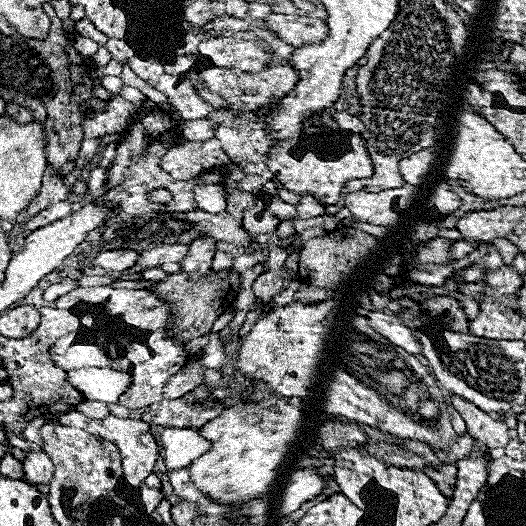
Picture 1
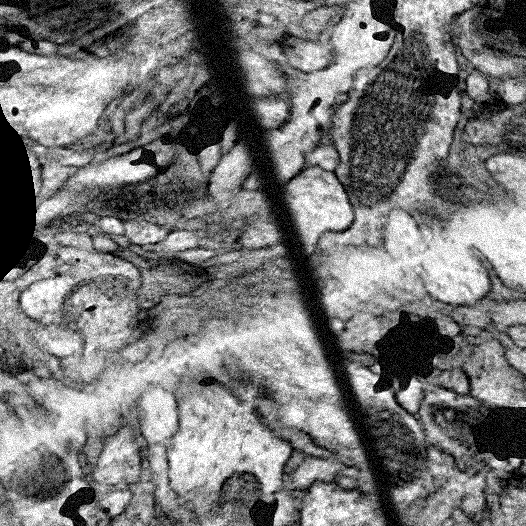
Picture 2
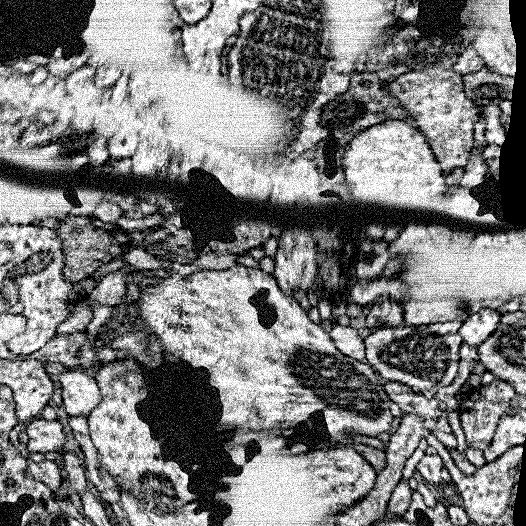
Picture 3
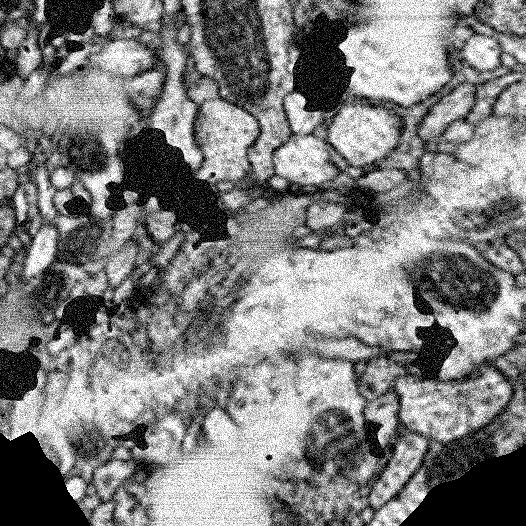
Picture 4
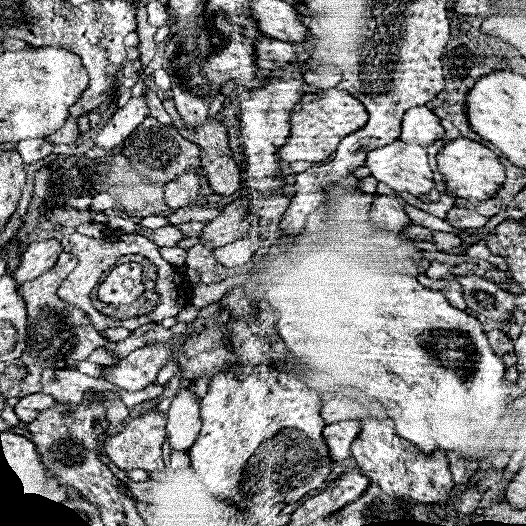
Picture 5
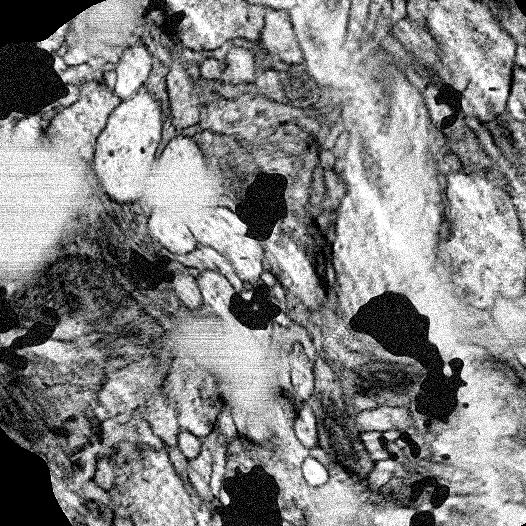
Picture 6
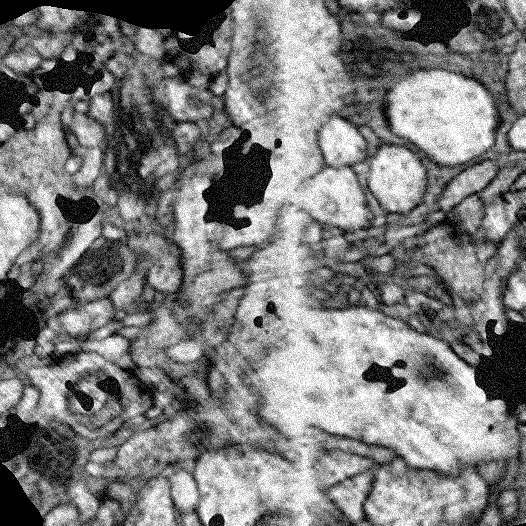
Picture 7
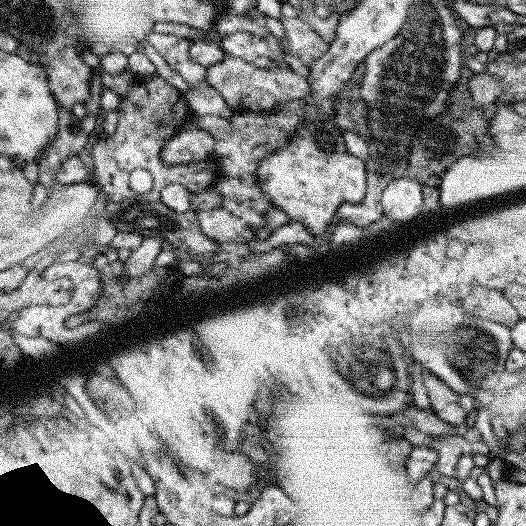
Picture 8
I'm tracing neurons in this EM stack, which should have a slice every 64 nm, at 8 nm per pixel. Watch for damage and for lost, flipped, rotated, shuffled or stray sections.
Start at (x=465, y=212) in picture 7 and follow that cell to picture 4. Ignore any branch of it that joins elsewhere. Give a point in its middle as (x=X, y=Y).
(x=460, y=131)

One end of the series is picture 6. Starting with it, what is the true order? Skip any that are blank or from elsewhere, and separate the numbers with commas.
6, 8, 1, 3, 2, 4, 5, 7

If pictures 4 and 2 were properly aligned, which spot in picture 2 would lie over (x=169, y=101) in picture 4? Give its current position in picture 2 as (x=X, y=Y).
(x=280, y=146)

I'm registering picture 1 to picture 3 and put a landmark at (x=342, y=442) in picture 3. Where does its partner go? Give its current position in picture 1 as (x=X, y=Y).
(x=412, y=463)

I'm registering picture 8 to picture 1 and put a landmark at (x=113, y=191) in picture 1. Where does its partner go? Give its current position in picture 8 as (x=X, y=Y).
(x=114, y=163)

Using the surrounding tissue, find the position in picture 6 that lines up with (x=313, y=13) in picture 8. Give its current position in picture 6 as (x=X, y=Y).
(x=84, y=397)

